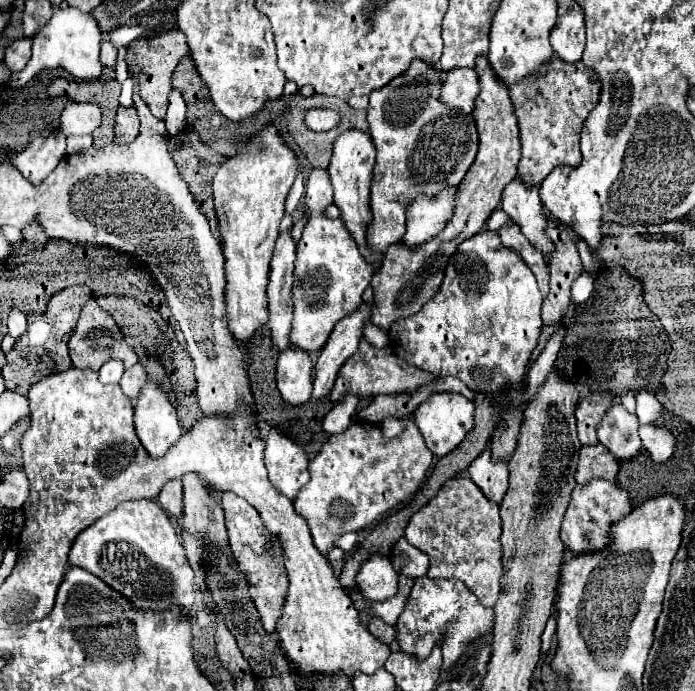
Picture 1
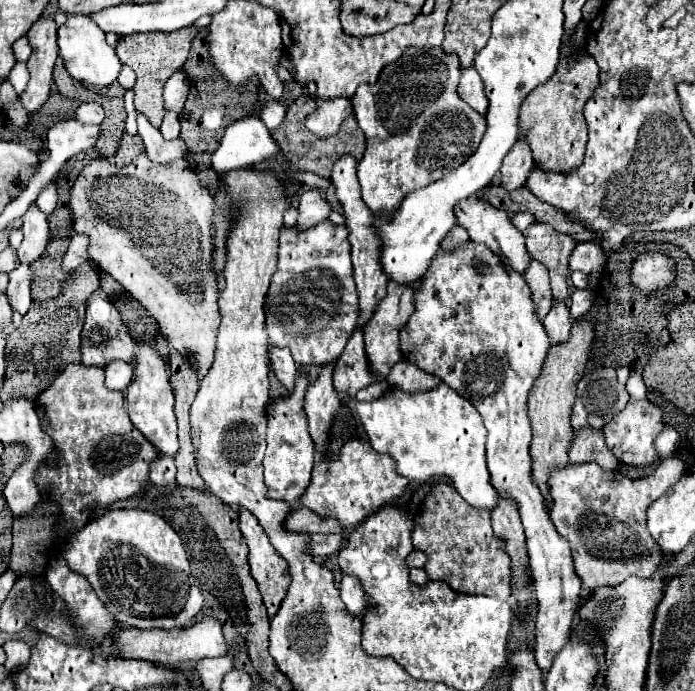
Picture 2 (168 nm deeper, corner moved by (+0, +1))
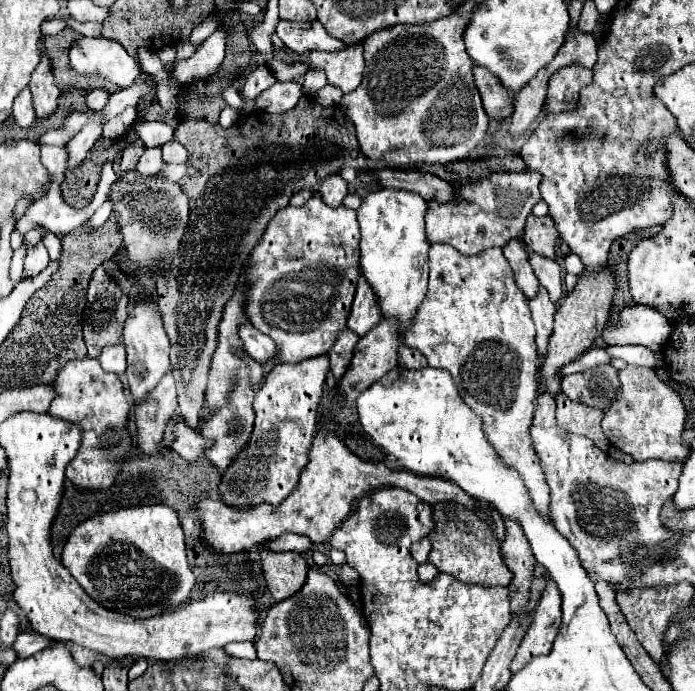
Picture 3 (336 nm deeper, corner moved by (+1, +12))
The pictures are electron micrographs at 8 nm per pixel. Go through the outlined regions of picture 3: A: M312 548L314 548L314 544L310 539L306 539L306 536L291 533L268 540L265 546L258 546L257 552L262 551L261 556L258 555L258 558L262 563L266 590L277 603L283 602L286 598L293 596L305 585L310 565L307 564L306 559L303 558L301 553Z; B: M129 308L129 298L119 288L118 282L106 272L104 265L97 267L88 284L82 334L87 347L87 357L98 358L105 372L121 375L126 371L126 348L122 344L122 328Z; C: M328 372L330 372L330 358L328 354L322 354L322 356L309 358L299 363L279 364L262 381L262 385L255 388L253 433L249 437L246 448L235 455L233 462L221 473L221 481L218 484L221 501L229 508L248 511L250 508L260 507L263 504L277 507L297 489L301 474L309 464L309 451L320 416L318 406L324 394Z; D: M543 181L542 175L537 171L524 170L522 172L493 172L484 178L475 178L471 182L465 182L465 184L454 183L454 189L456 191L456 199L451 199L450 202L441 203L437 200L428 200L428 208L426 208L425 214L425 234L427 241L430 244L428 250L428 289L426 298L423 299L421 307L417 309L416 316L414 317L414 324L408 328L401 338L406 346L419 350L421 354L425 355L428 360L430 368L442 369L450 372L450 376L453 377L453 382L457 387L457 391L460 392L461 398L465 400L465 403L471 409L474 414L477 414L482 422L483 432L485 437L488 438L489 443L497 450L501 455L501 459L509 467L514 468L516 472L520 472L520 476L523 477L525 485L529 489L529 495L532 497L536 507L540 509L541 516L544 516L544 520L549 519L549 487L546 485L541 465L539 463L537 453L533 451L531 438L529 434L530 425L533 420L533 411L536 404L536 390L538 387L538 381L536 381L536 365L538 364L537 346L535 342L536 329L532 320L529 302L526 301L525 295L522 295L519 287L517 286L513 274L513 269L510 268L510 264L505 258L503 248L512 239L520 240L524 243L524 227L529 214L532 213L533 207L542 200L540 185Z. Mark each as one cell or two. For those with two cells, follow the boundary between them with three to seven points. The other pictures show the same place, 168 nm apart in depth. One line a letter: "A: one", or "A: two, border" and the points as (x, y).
A: two, border (264, 546), (266, 550), (274, 552), (293, 550), (300, 553)
B: two, border (121, 343), (106, 345), (100, 351), (98, 357)
C: one
D: two, border (430, 245), (452, 245), (465, 255), (475, 255), (488, 247), (497, 246), (501, 249)

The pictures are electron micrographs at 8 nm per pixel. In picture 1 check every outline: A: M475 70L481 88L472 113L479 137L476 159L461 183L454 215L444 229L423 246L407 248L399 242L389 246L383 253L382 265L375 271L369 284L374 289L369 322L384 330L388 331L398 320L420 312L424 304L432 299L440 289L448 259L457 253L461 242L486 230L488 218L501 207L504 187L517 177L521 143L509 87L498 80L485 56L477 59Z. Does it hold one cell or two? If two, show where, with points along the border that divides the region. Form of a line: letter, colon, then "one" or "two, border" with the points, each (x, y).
A: one

